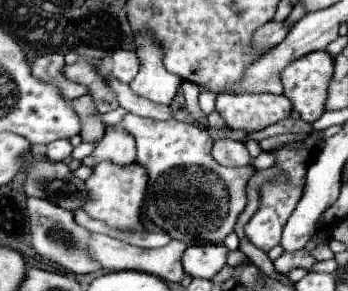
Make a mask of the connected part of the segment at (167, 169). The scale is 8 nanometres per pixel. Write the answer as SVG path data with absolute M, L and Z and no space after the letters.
M125 114L121 126L133 134L137 140L137 162L143 164L149 172L149 188L147 188L147 216L161 226L171 238L183 240L187 246L191 244L219 244L225 236L233 230L239 212L245 208L245 186L255 172L255 166L241 166L241 168L225 168L213 160L211 148L213 140L205 128L179 122L169 118L169 122L157 122L149 118L141 118L135 114Z

